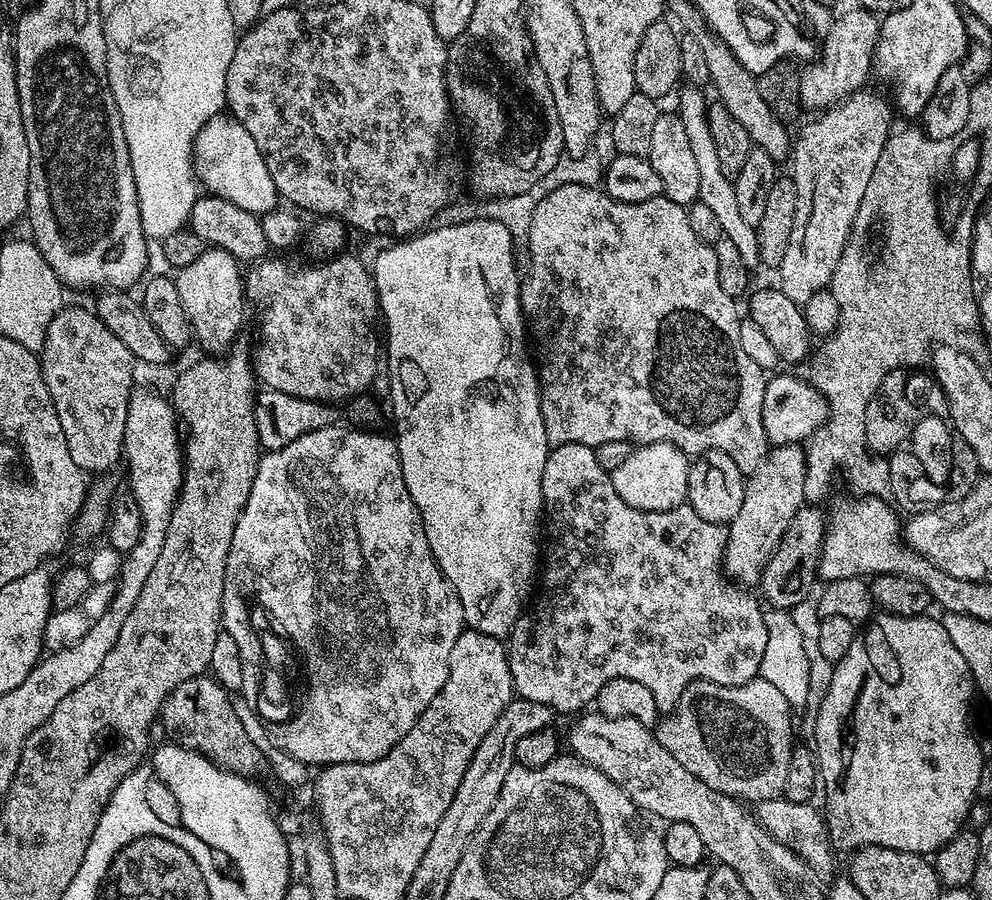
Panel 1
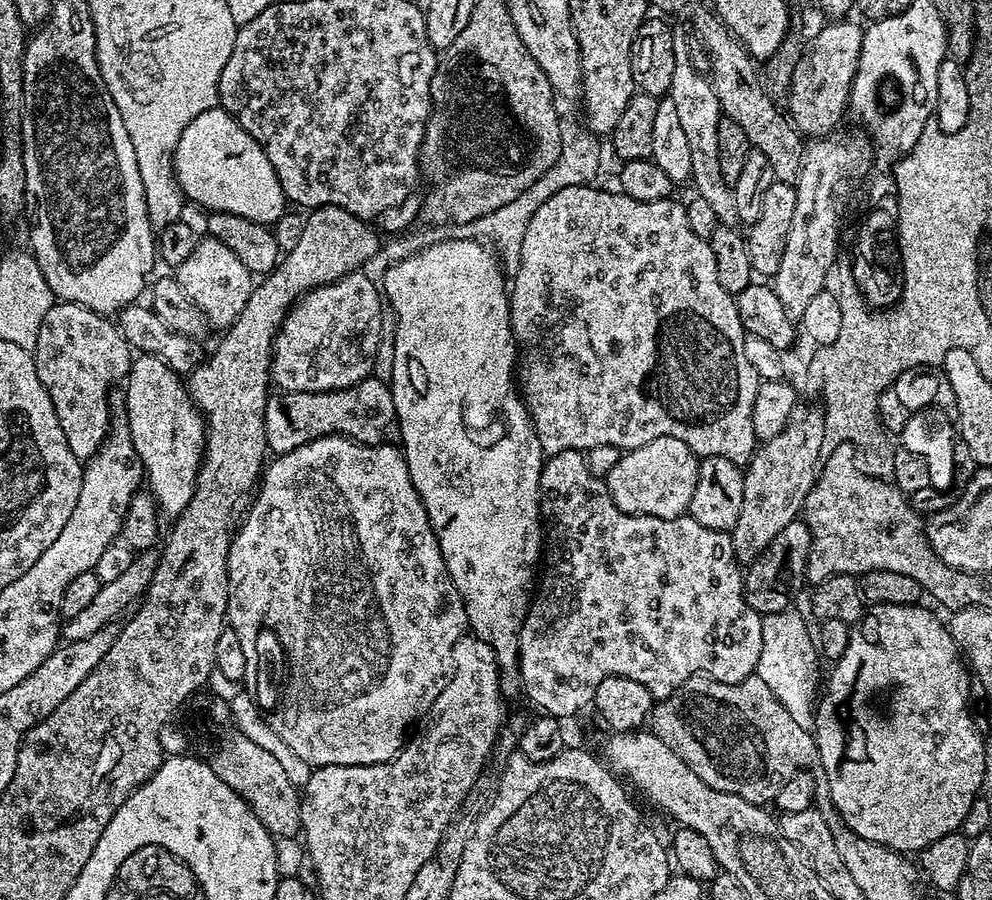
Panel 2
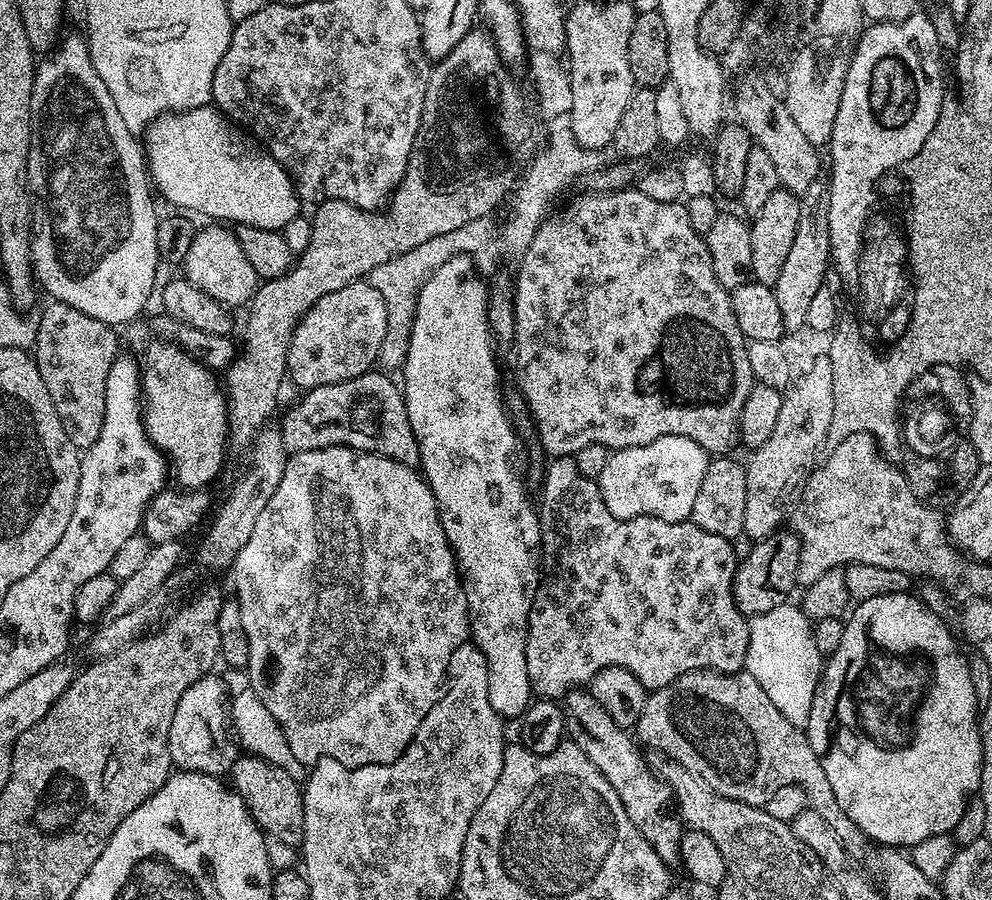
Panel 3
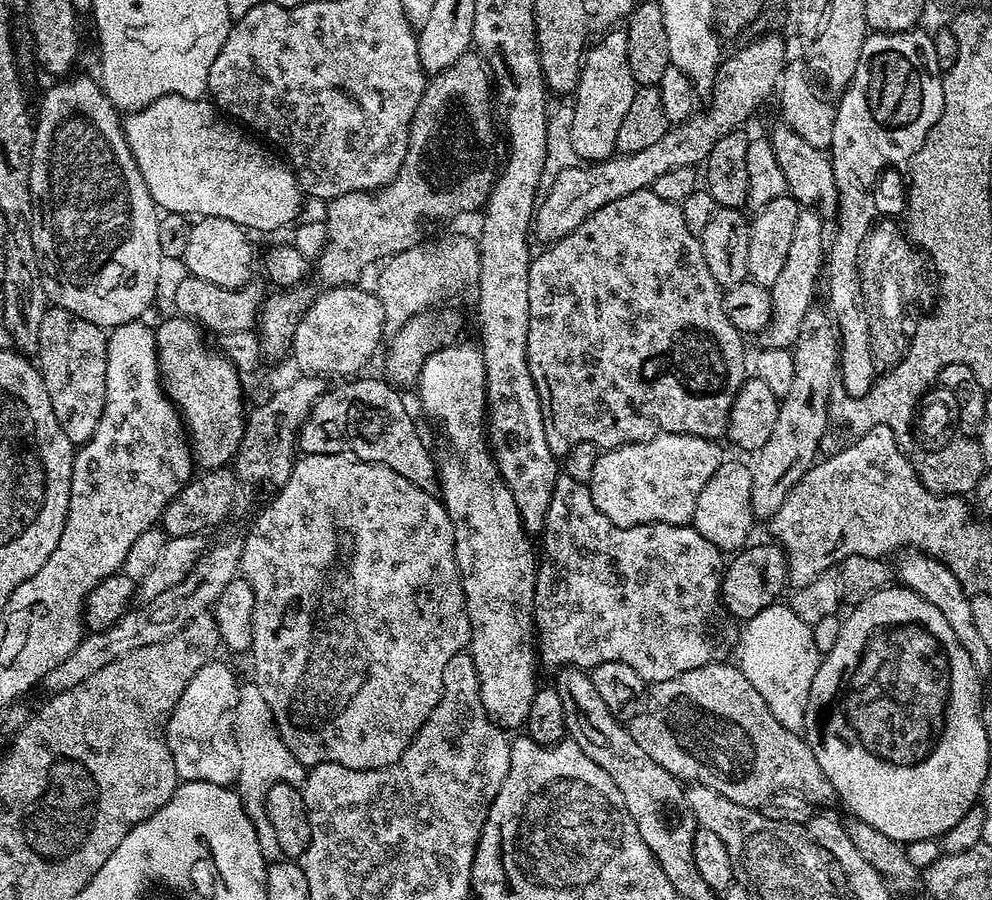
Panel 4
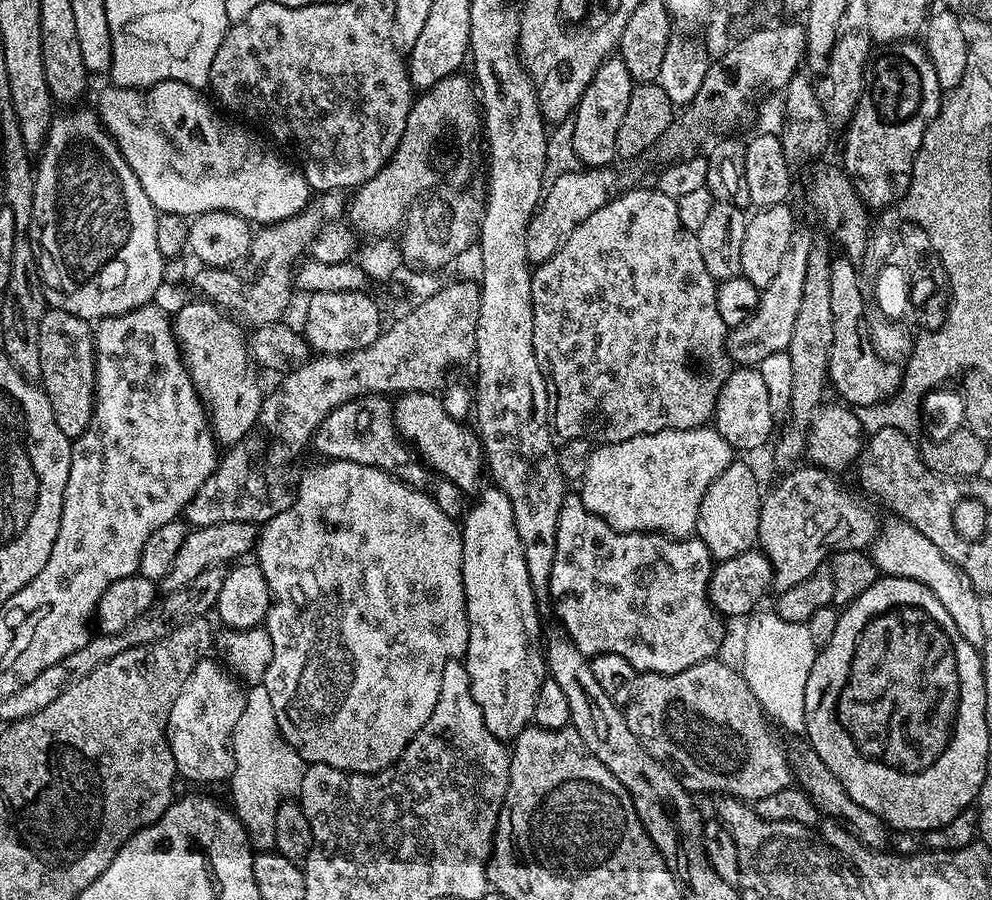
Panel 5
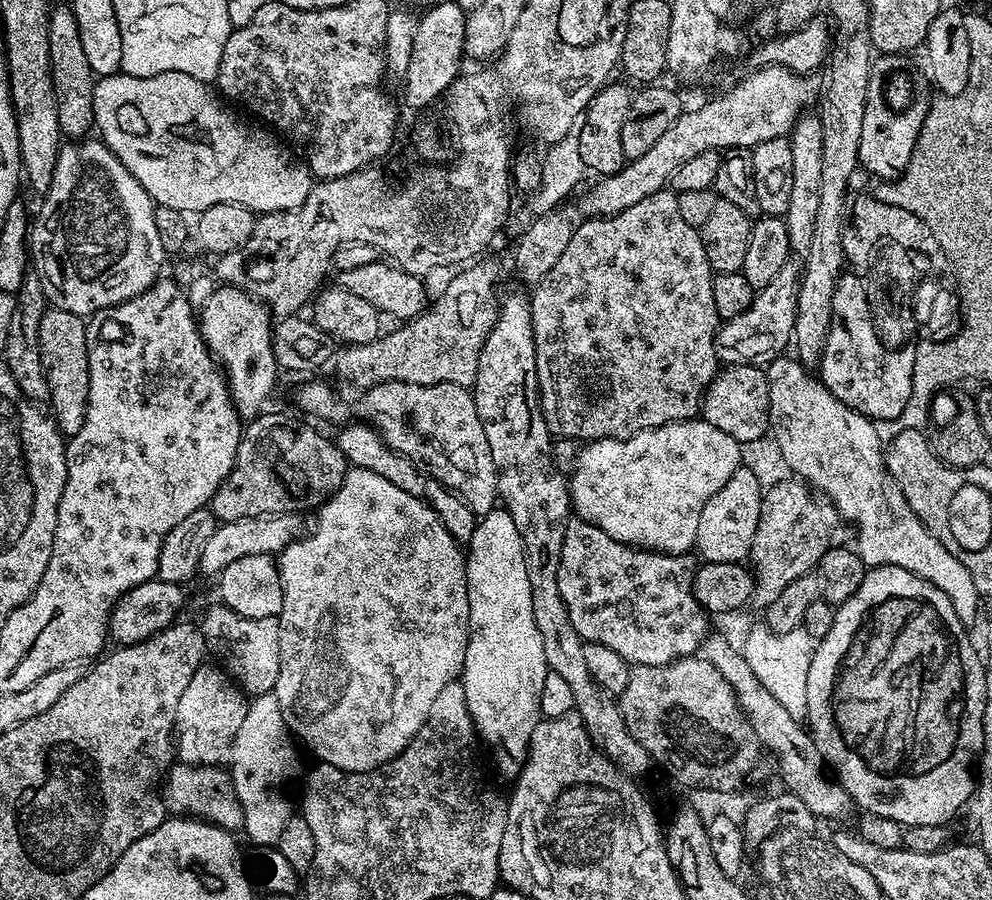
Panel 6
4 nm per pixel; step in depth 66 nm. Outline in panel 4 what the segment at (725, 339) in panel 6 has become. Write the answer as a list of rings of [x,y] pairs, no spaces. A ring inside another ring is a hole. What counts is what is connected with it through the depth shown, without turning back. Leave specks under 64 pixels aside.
[[[801,207],[798,222],[794,226],[794,234],[790,241],[790,254],[786,258],[786,266],[782,266],[782,274],[778,274],[778,282],[770,289],[772,293],[772,321],[764,329],[762,336],[766,338],[769,348],[791,349],[798,338],[798,330],[802,330],[802,318],[806,318],[808,309],[813,307],[812,294],[816,290],[816,279],[822,276],[826,259],[826,232],[819,212]]]

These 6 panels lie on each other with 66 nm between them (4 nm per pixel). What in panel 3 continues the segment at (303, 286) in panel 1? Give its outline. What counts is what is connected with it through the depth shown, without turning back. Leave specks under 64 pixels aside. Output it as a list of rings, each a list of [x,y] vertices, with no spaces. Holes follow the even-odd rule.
[[[367,279],[355,280],[353,284],[342,286],[342,290],[334,290],[334,294],[318,298],[300,319],[288,347],[287,375],[300,390],[358,378],[358,374],[369,371],[377,363],[386,332],[383,294],[368,284]]]

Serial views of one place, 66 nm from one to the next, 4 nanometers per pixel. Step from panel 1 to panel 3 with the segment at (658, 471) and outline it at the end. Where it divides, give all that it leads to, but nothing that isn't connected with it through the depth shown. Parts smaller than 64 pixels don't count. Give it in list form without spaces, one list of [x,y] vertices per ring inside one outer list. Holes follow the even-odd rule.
[[[663,436],[646,446],[617,448],[609,455],[606,466],[598,479],[600,497],[606,504],[606,510],[619,520],[633,520],[639,516],[662,518],[666,522],[682,522],[689,519],[694,510],[694,497],[702,486],[702,477],[706,475],[710,453],[698,442],[681,436]]]

